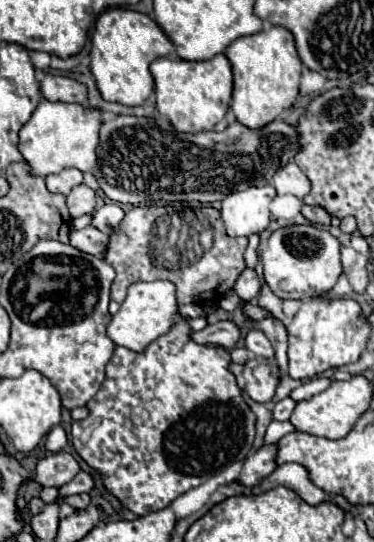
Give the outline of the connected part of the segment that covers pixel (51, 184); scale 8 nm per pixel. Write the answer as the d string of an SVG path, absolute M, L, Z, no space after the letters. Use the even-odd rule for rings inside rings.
M68 168L68 170L62 170L58 174L46 176L46 186L50 192L68 194L78 184L82 184L82 172L76 168Z

